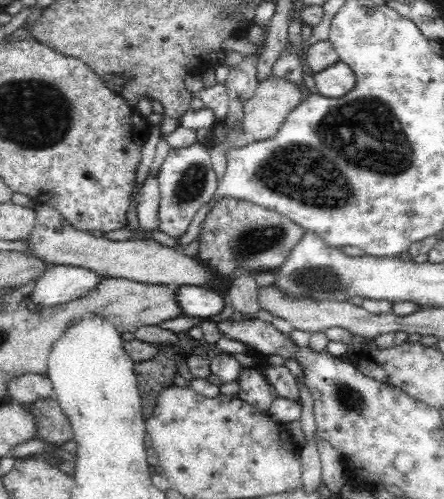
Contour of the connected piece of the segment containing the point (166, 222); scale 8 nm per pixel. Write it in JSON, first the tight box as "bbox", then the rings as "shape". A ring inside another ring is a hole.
{"bbox":[156,143,217,238],"shape":[[[202,143],[192,144],[188,148],[171,149],[158,168],[156,175],[159,182],[158,227],[172,238],[181,238],[198,210],[214,196],[217,189],[216,173],[209,152],[210,149]]]}

